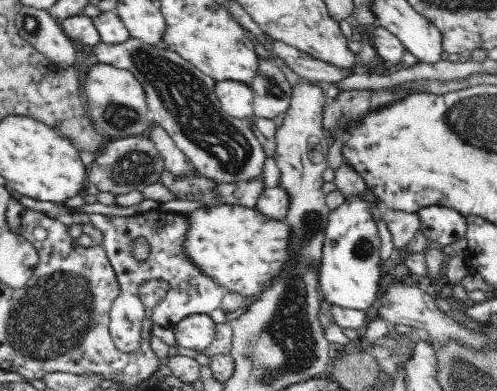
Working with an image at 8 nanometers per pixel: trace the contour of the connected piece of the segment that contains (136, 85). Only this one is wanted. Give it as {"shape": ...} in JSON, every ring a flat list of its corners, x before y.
{"shape":[[97,62,86,73,84,93,87,96,96,129,108,139,136,137,153,126,151,112,146,103,146,93,142,84,135,78,135,73,127,68,118,68,113,64]]}

